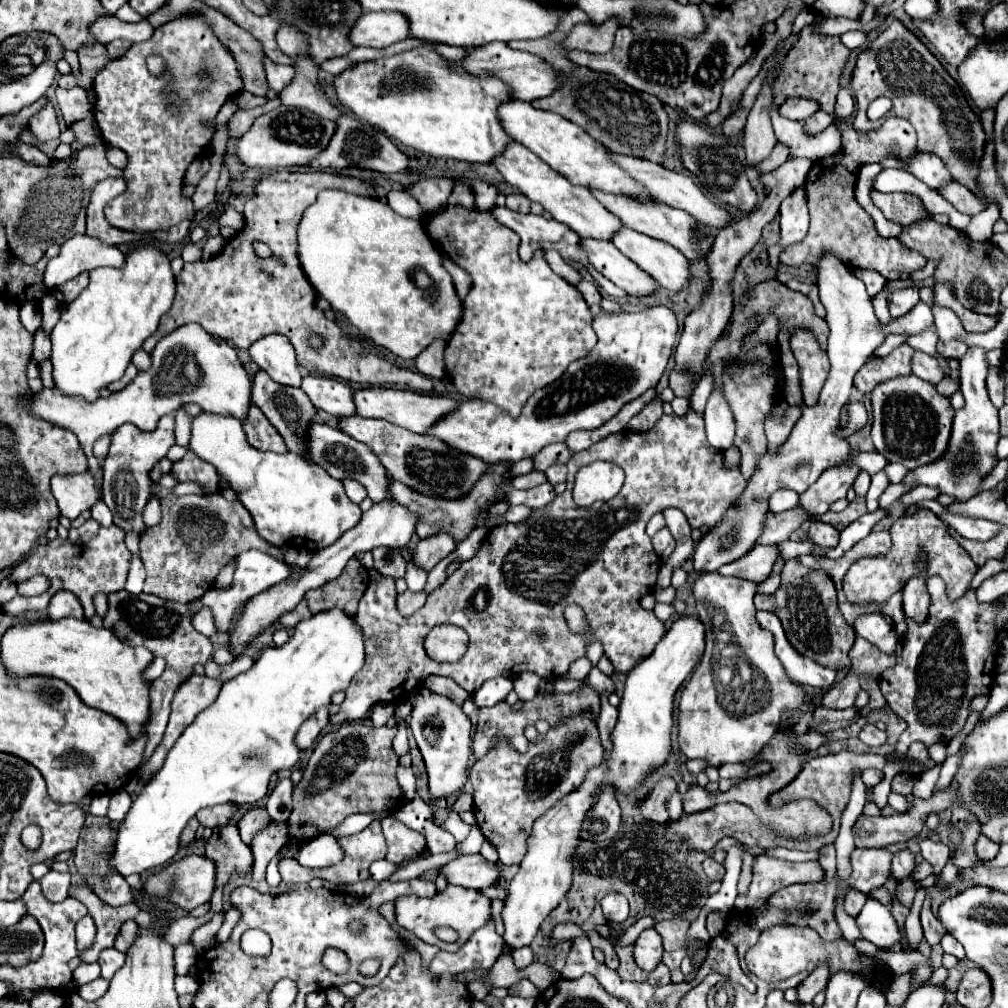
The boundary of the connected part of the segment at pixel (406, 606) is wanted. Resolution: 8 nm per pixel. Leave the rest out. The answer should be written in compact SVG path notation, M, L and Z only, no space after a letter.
M406 591L402 595L398 595L398 601L396 601L396 607L398 607L398 613L408 617L412 613L416 613L426 601L426 593L412 593L412 591Z

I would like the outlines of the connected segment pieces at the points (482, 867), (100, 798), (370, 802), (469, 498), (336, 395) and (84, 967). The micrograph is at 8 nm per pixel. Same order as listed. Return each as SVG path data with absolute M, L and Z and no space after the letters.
M476 853L446 863L444 867L440 867L440 875L444 875L450 885L482 889L500 879L500 867Z
M96 795L96 797L94 797L94 801L90 803L88 813L90 813L90 815L104 817L104 815L108 813L108 803L110 803L110 797L108 797L108 795Z
M360 723L342 725L326 733L312 751L300 783L292 789L294 809L288 819L286 845L280 849L286 857L298 857L300 847L324 833L336 829L354 813L388 813L398 809L402 789L396 779L398 755L392 747L392 729L368 727Z
M492 463L480 475L480 479L474 483L474 487L464 497L458 497L458 499L426 497L426 495L414 491L412 487L408 487L408 485L392 479L392 477L388 477L388 481L390 481L388 483L388 495L392 499L396 499L398 503L404 503L406 507L412 507L412 511L416 511L416 513L422 515L422 519L418 523L418 529L416 529L416 533L418 533L420 539L428 539L428 537L432 537L436 533L448 533L448 535L452 535L456 539L456 543L462 543L474 531L476 519L480 517L482 509L490 507L492 503L496 503L498 499L502 499L510 491L512 479L514 479L510 475L510 467L512 467L512 463Z
M306 375L302 377L300 389L310 397L316 409L322 409L334 417L356 413L352 403L352 387L342 379Z
M80 963L74 969L74 979L78 985L86 985L100 977L100 965L98 963Z

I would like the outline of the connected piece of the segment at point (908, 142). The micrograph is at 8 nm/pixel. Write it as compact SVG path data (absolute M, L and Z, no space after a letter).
M888 117L882 127L870 131L868 135L860 135L852 125L838 121L836 123L842 133L842 149L830 157L818 159L808 175L806 197L810 209L810 229L808 235L794 245L788 245L780 253L780 263L790 267L800 267L802 263L818 265L826 251L846 263L850 269L874 269L884 279L900 279L902 273L912 273L926 265L926 259L900 245L898 239L886 239L874 231L874 223L870 215L858 207L854 199L856 175L862 163L878 163L890 153L896 153L900 159L904 155L912 155L916 151L916 131L914 127L900 117Z

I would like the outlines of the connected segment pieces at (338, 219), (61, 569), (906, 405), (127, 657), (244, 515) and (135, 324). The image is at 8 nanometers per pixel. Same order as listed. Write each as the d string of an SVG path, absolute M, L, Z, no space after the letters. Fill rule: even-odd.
M342 189L320 191L314 205L310 205L298 223L298 259L316 289L332 309L340 311L376 345L386 347L402 359L414 359L432 339L450 339L462 317L462 303L456 297L452 277L442 267L442 255L426 237L422 223L398 215L388 203L368 195L354 195ZM424 271L430 279L426 287L416 285L416 273Z
M112 525L108 529L102 527L98 535L84 545L74 545L70 541L60 541L60 539L50 541L46 547L40 545L26 561L16 565L8 577L14 583L20 583L38 573L46 575L50 579L50 589L54 593L60 589L72 591L82 601L86 619L90 619L94 615L92 597L96 593L112 593L112 591L124 589L124 571L128 575L128 559L130 559L130 551L124 545L124 529L118 525Z
M900 375L878 383L870 393L872 405L872 441L876 451L888 461L902 463L912 469L924 465L936 455L942 455L948 445L952 429L952 405L950 399L940 395L936 385L916 375Z
M86 619L22 621L2 635L2 665L10 679L20 681L32 675L62 679L76 689L86 705L108 711L126 723L132 737L140 735L150 713L148 683L142 679L142 671L150 661L152 655L144 647L128 647L112 631L96 629Z
M218 493L210 497L166 495L162 499L162 521L148 527L140 537L140 557L146 565L144 593L178 603L200 599L212 587L218 571L248 549L260 549L284 561L284 555L258 535L252 515L244 511L240 501L226 501Z
M142 245L132 249L128 255L128 263L122 269L114 267L92 269L88 287L72 303L64 305L62 317L50 335L54 389L62 391L64 395L78 395L84 397L86 401L96 401L104 387L108 387L112 381L118 381L124 375L128 363L132 361L132 355L142 347L144 339L156 331L158 321L170 309L172 299L174 299L174 275L170 271L170 261L156 245Z

